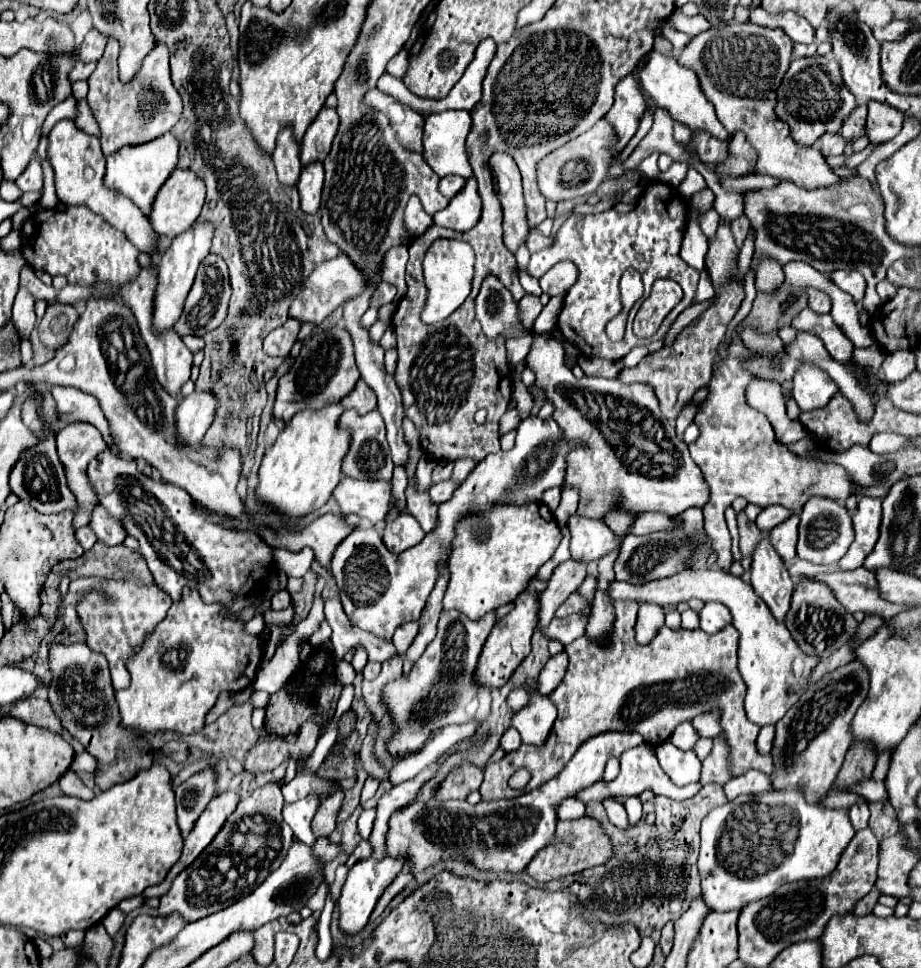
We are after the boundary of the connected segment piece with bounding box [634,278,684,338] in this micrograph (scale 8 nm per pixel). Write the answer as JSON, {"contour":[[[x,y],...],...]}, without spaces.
{"contour":[[[668,278],[656,280],[652,286],[652,294],[644,300],[634,318],[634,334],[638,338],[652,336],[660,328],[668,312],[682,300],[682,296],[684,294],[674,280]]]}

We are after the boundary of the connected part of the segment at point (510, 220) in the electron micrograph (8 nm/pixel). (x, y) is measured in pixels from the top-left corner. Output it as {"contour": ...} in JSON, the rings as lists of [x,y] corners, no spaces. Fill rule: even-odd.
{"contour":[[[508,154],[490,156],[490,168],[496,176],[498,196],[504,212],[504,244],[510,252],[516,252],[522,244],[526,244],[526,236],[530,230],[526,222],[520,172]]]}

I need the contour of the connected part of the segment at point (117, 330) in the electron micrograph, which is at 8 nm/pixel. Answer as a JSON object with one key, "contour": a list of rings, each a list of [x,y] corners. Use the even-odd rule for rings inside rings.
{"contour":[[[90,298],[84,314],[74,324],[68,344],[56,350],[56,356],[44,366],[26,366],[24,380],[30,380],[44,392],[52,384],[62,384],[96,396],[108,420],[114,448],[124,456],[144,458],[162,474],[164,482],[184,488],[200,506],[216,514],[242,514],[242,498],[236,494],[242,468],[238,452],[224,450],[220,454],[218,450],[186,448],[176,442],[174,410],[178,400],[158,384],[150,364],[148,346],[144,344],[136,318],[126,304],[108,298]]]}

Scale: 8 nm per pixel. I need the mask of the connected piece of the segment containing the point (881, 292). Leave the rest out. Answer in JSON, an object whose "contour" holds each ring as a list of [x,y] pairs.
{"contour":[[[882,280],[882,282],[878,282],[876,292],[878,292],[878,296],[882,298],[882,302],[886,302],[886,300],[892,300],[892,298],[894,298],[894,294],[896,294],[896,286],[890,284],[888,280]]]}

